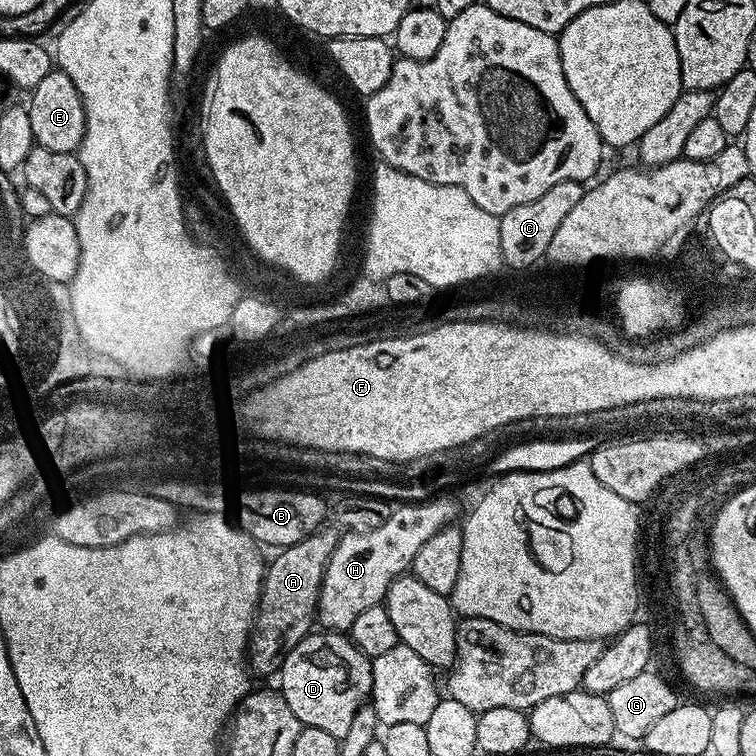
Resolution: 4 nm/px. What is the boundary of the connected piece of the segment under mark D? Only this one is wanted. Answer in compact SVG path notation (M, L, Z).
M313 630L309 632L307 636L302 638L302 642L298 642L298 646L294 646L294 650L290 650L284 655L284 661L278 673L278 681L279 680L280 685L278 685L278 691L281 696L286 698L286 706L290 706L290 710L294 710L294 714L300 720L301 725L305 728L326 730L326 734L334 734L337 738L344 737L350 727L350 722L354 719L354 714L358 713L360 707L367 705L370 697L373 695L372 660L362 650L358 650L358 646L353 644L345 633L333 632L331 630Z

